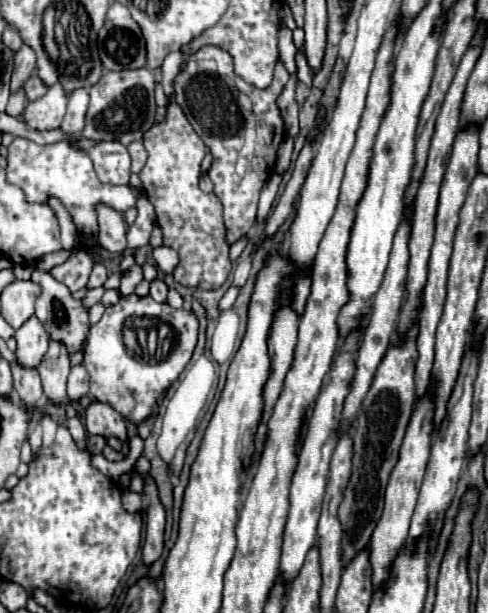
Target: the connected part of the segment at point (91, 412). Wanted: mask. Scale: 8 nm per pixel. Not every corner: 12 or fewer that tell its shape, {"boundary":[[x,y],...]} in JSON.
{"boundary":[[97,399],[85,411],[89,435],[127,439],[125,419]]}

